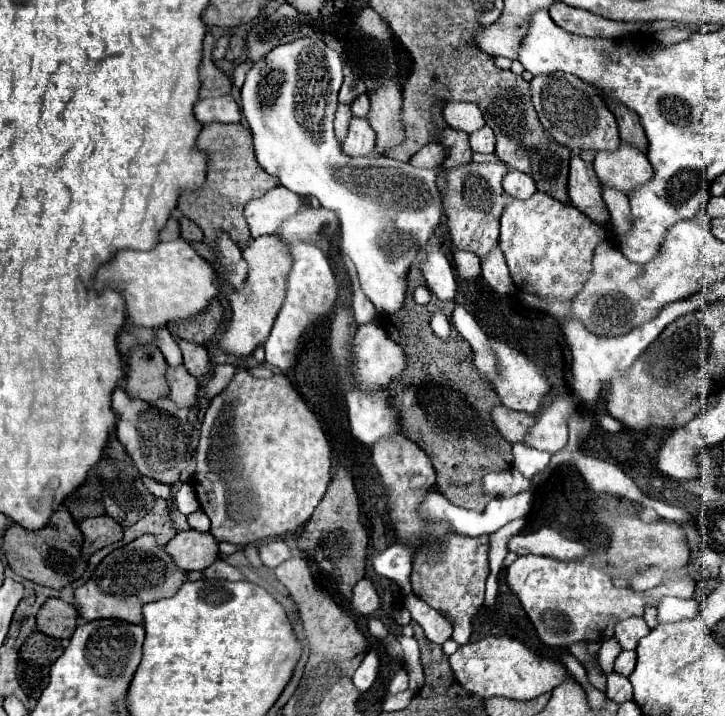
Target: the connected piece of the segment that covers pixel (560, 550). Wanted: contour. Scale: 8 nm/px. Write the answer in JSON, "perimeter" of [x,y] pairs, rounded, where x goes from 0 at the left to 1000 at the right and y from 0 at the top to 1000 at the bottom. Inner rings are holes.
{"perimeter":[[[748,736],[745,742],[728,744],[728,747],[709,747],[701,758],[703,770],[712,770],[717,775],[750,775],[750,778],[764,778],[772,784],[800,784],[814,775],[814,770],[789,753],[781,753],[770,742],[759,736]]]}

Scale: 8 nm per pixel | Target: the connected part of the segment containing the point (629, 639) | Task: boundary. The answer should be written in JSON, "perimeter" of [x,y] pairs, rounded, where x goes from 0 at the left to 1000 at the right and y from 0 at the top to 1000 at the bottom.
{"perimeter":[[[866,862],[855,867],[847,878],[847,892],[858,901],[858,906],[877,906],[880,895],[897,884],[897,876],[886,862]]]}

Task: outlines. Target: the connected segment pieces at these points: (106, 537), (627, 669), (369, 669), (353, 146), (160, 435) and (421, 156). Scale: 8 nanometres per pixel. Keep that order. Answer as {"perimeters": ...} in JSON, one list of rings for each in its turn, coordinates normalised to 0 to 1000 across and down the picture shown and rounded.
{"perimeters":[[[[149,719],[116,725],[110,730],[110,742],[116,747],[116,758],[113,758],[116,775],[127,775],[152,758],[160,758],[160,728]]],[[[858,909],[847,923],[847,937],[866,946],[877,932],[877,912],[874,909]]],[[[510,909],[502,923],[497,926],[497,932],[491,934],[488,940],[488,957],[494,965],[508,965],[519,948],[519,940],[521,940],[521,912],[519,909]]],[[[486,163],[480,189],[472,197],[472,208],[477,216],[516,216],[519,186],[510,180],[502,163]]],[[[160,541],[154,549],[154,571],[163,580],[160,608],[163,616],[174,624],[174,633],[185,641],[193,661],[221,672],[221,675],[243,675],[248,658],[257,649],[257,613],[248,605],[243,585],[215,566],[204,566],[193,557],[179,557],[168,541]]],[[[590,200],[582,205],[568,222],[566,230],[571,233],[604,233],[612,225],[612,208],[604,200]]]]}

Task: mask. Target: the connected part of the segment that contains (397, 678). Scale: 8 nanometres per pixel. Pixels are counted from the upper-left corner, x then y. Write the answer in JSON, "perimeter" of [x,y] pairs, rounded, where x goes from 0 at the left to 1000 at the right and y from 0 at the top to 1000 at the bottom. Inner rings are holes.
{"perimeter":[[[549,937],[549,940],[541,946],[538,957],[535,957],[535,968],[543,971],[543,968],[560,965],[560,962],[563,962],[563,940],[560,940],[560,937]]]}

